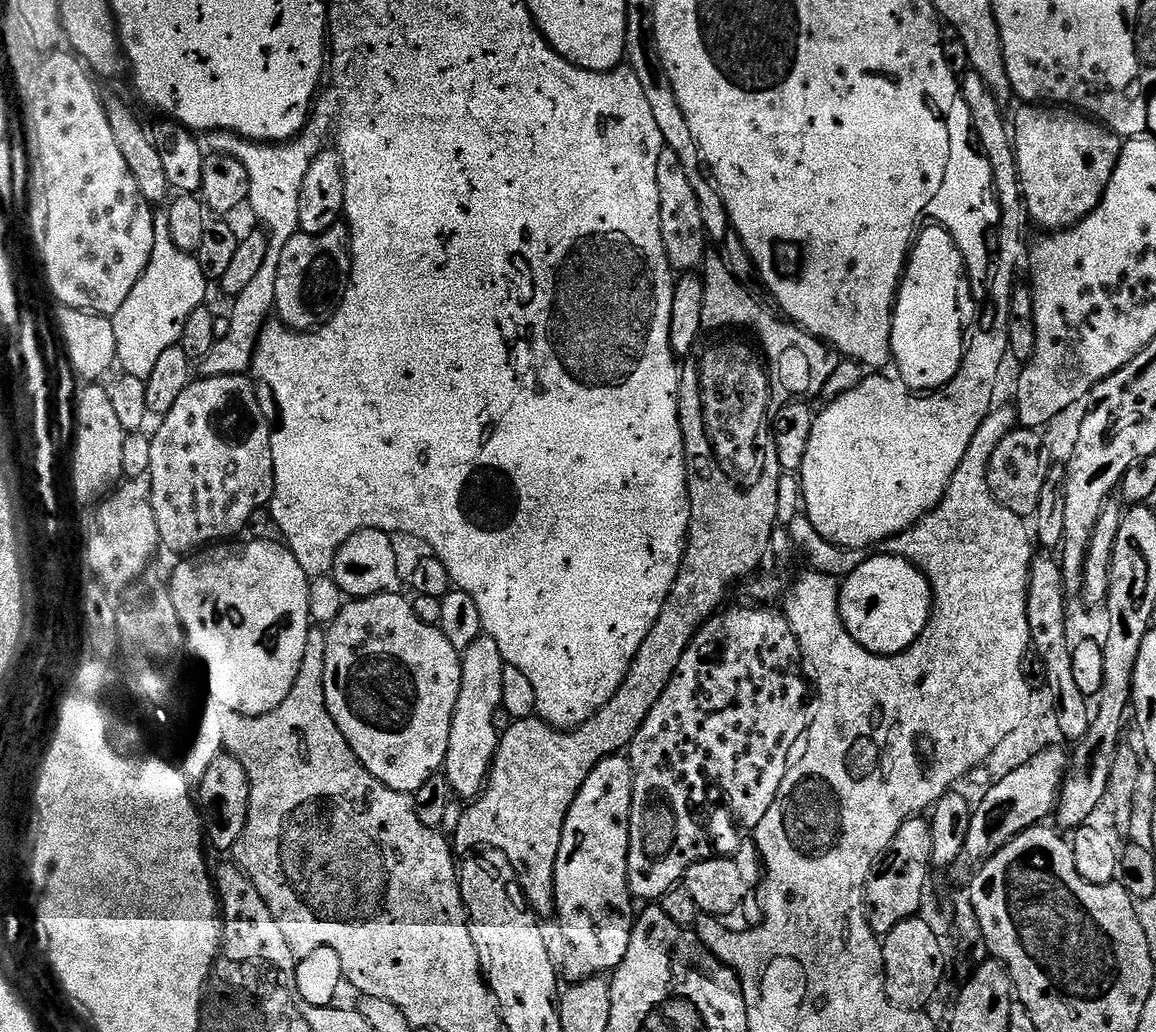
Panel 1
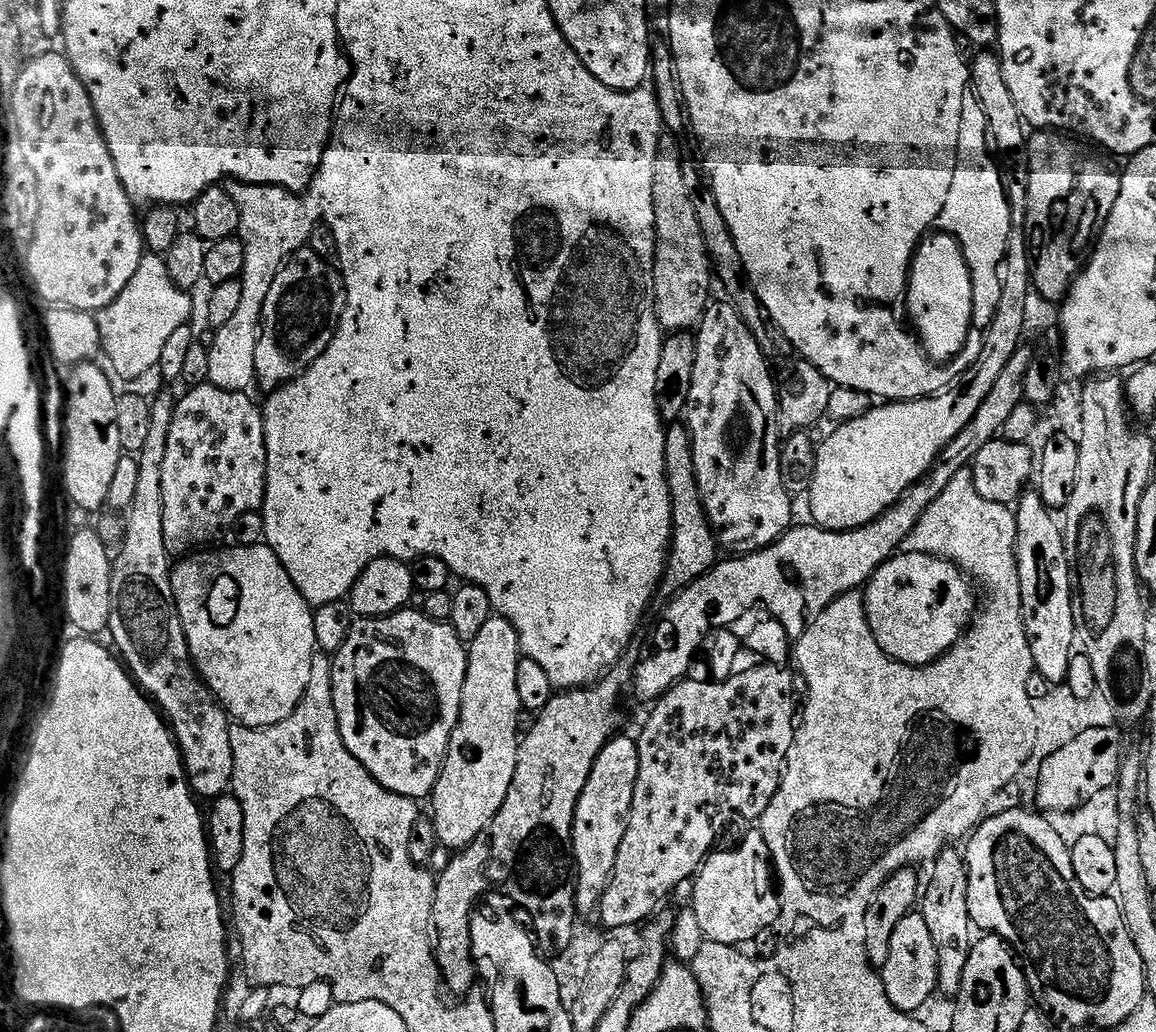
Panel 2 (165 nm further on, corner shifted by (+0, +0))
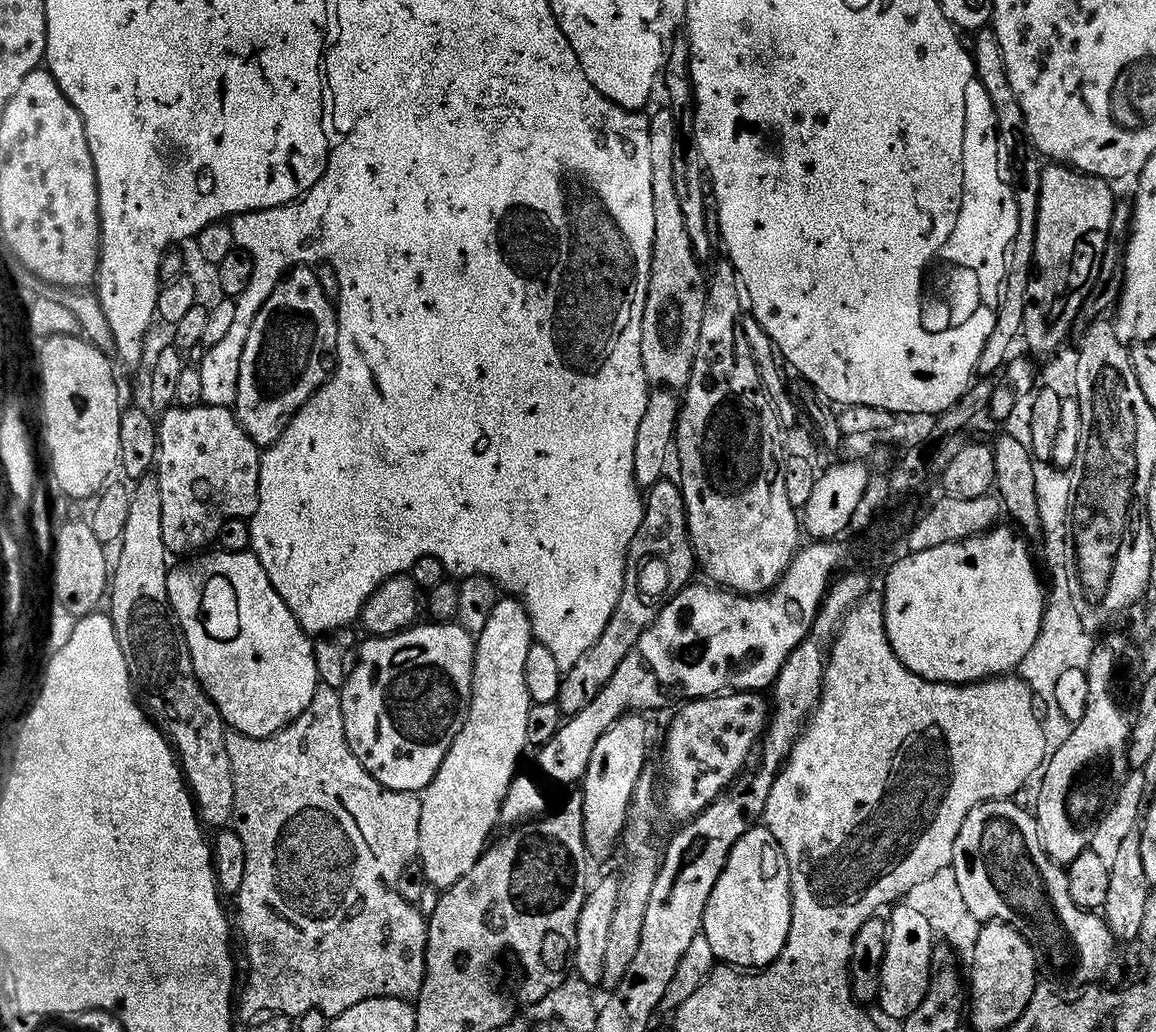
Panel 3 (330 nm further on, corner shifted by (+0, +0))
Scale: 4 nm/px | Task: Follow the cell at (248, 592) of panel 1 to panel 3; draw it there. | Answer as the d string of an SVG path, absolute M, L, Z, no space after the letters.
M251 550L213 552L213 556L200 554L185 559L169 571L168 597L176 612L176 621L180 623L190 646L200 685L222 714L225 725L251 740L269 740L293 724L314 702L316 691L321 686L316 665L316 644L294 618L290 606L282 602L266 570L262 570L262 562L258 562Z

